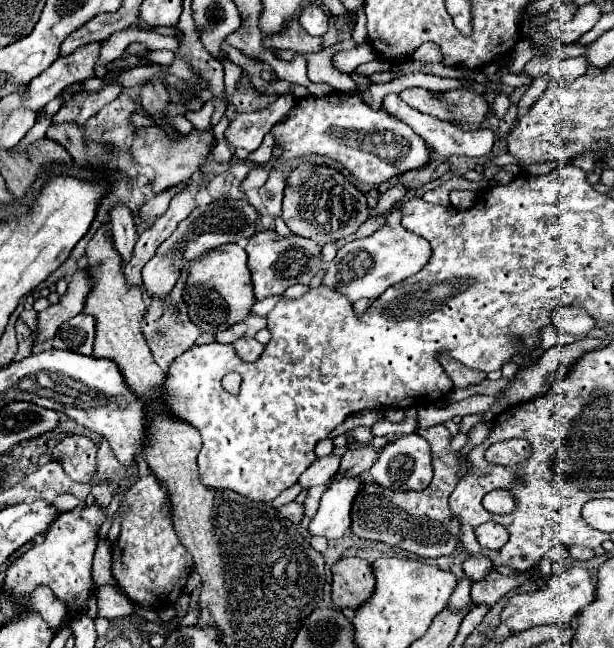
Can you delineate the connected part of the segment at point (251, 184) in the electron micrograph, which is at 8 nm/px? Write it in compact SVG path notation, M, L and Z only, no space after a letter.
M254 166L246 180L242 182L242 190L252 190L252 188L262 188L268 180L268 172L262 166Z

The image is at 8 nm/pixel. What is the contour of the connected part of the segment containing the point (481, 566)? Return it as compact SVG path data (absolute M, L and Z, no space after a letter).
M476 554L476 556L468 556L466 560L464 560L464 574L470 578L470 580L480 580L480 578L484 578L488 572L492 570L492 562L486 558L486 556L482 556L482 554Z

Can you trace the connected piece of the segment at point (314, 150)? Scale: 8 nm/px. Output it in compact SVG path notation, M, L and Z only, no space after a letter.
M336 92L298 98L286 118L274 124L270 134L280 146L280 158L276 158L278 164L304 156L326 158L352 174L358 182L370 186L424 168L430 162L430 146L402 120L390 116L384 108L372 110L358 96L342 98Z

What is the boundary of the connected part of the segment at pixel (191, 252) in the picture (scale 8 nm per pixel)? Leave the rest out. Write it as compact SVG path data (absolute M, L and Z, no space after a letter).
M222 198L208 206L194 208L190 216L182 220L178 228L172 232L172 236L158 248L158 254L144 266L142 280L148 296L166 296L174 288L180 268L184 266L186 260L202 256L204 252L218 248L220 244L238 242L242 238L250 238L252 234L256 234L256 220L258 220L258 212L248 200Z

